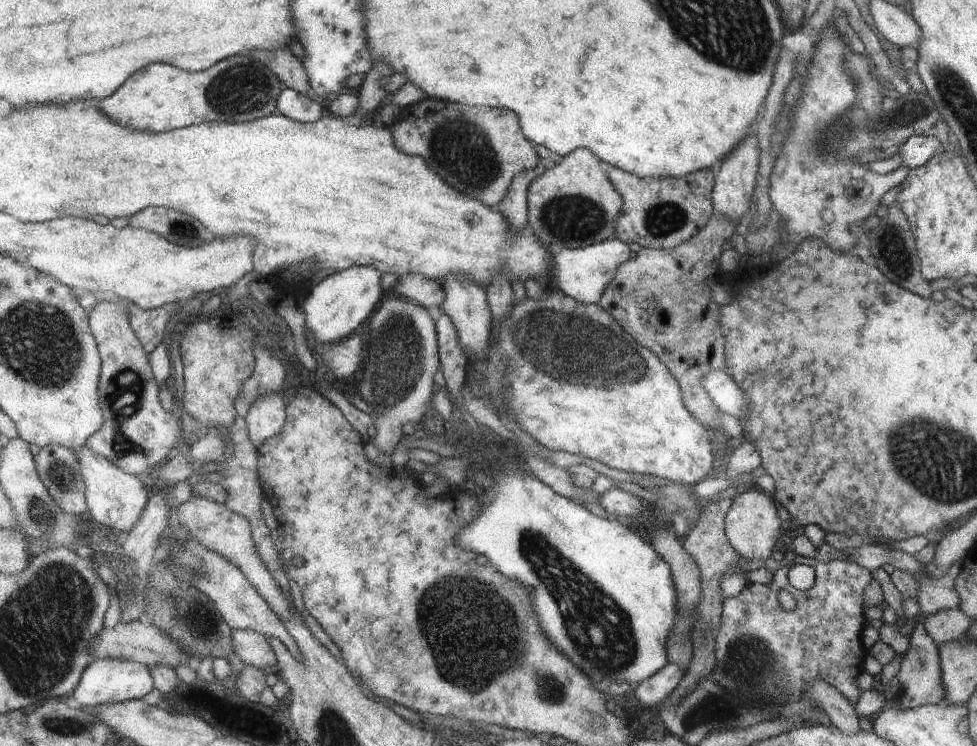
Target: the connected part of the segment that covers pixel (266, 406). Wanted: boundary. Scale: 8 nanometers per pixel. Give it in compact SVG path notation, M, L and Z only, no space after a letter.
M282 390L277 392L265 392L259 394L253 401L249 408L248 414L245 418L247 427L249 428L249 437L252 444L255 446L257 452L259 452L261 444L272 438L285 423L285 405L282 395L280 394Z

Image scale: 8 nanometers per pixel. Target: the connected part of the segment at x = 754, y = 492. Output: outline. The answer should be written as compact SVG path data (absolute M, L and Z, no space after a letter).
M756 486L748 487L732 501L724 516L725 535L732 548L749 561L767 561L775 556L774 544L780 534L780 517L776 511L776 501L766 496Z

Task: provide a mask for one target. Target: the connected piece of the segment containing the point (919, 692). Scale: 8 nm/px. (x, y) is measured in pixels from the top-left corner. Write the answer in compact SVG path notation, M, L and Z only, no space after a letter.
M918 620L918 623L913 628L913 631L910 635L909 640L909 649L905 652L905 657L901 665L901 669L899 673L892 678L890 682L886 686L882 685L881 683L876 684L876 680L874 679L874 675L870 675L865 671L860 673L857 677L857 685L861 691L864 690L876 690L880 692L882 696L884 696L885 706L886 707L893 707L894 709L902 709L903 711L908 709L915 709L921 707L922 705L937 705L940 701L944 700L943 698L943 680L942 680L942 670L940 668L940 659L939 659L939 647L930 635L926 632L922 620Z

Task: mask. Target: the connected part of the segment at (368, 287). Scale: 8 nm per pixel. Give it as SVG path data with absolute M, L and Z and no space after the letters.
M351 266L330 274L315 285L304 298L305 326L315 336L316 346L346 339L372 315L386 296L380 286L382 273L373 266Z

